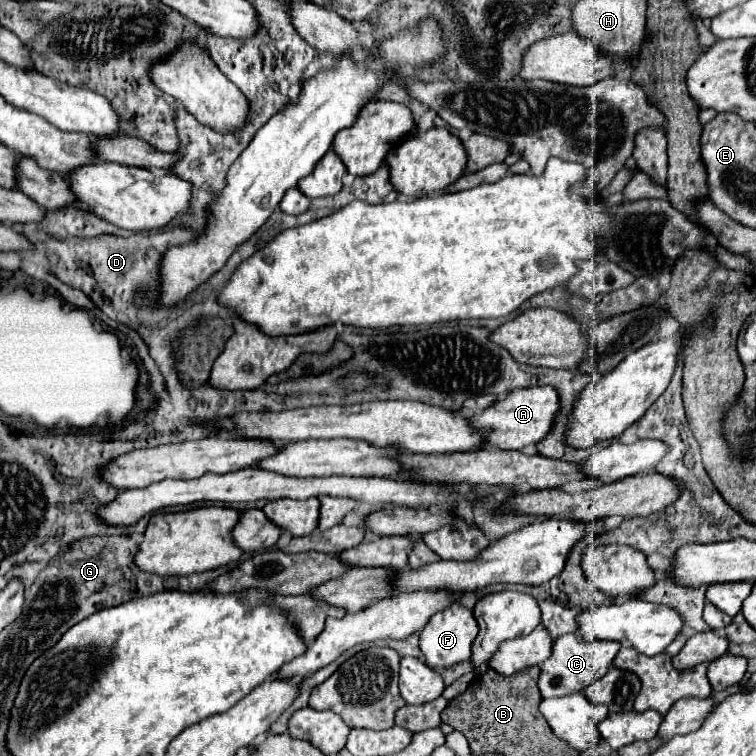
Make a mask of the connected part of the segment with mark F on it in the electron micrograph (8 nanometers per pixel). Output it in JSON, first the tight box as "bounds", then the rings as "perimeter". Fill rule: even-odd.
{"bounds":[419,602,479,670],"perimeter":[[[453,602],[445,610],[437,612],[425,624],[425,628],[421,632],[421,640],[419,640],[419,646],[421,646],[421,652],[425,654],[427,666],[437,670],[437,668],[449,668],[453,664],[469,660],[471,658],[471,644],[473,644],[477,632],[479,632],[477,620],[473,616],[473,610],[467,608],[467,606],[463,606],[459,602]]]}

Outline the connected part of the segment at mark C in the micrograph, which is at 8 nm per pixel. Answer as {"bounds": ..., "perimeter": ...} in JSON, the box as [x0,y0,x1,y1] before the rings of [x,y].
{"bounds":[539,634,619,698],"perimeter":[[[565,634],[555,640],[553,654],[549,660],[541,664],[541,676],[539,676],[539,690],[543,698],[557,698],[571,692],[583,692],[591,682],[603,678],[619,652],[619,642],[605,642],[595,640],[593,644],[585,644],[577,634]]]}

